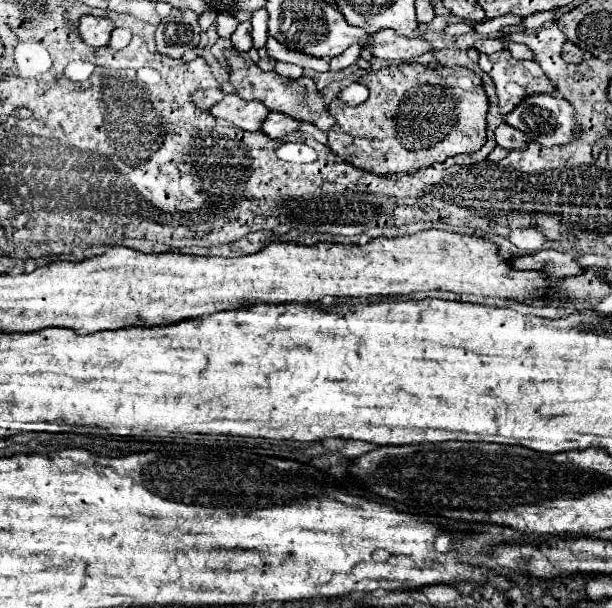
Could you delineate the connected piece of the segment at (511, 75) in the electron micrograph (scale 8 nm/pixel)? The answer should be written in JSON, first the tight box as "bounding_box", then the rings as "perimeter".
{"bounding_box":[479,51,555,115],"perimeter":[[[509,51],[481,55],[479,67],[495,83],[501,115],[507,115],[521,99],[525,99],[525,95],[555,91],[535,61],[519,61],[511,57]]]}

